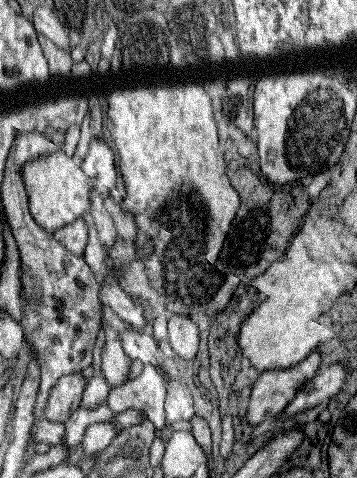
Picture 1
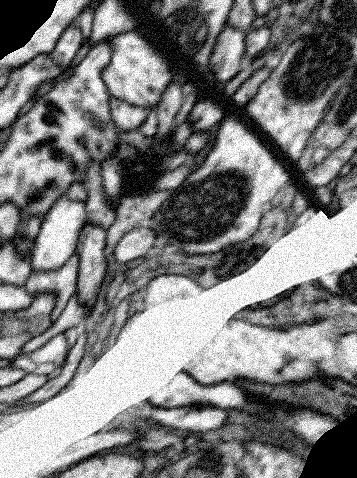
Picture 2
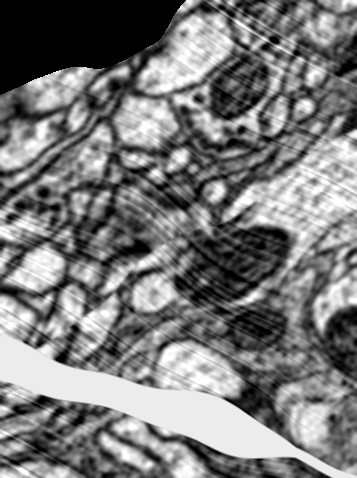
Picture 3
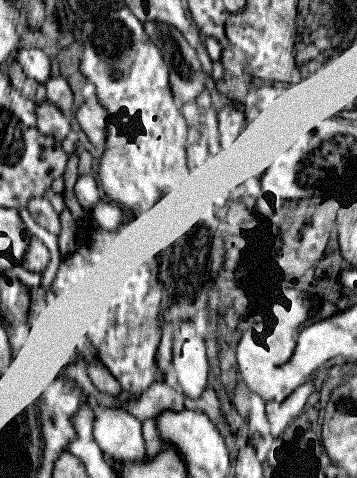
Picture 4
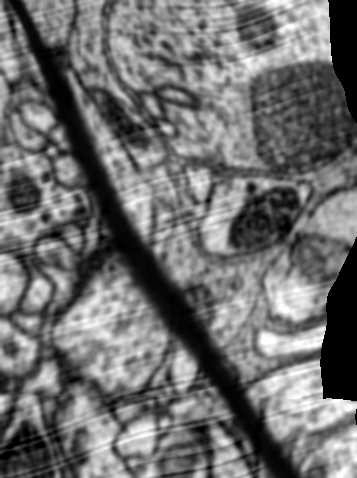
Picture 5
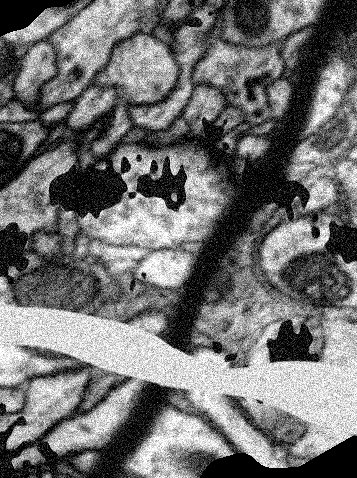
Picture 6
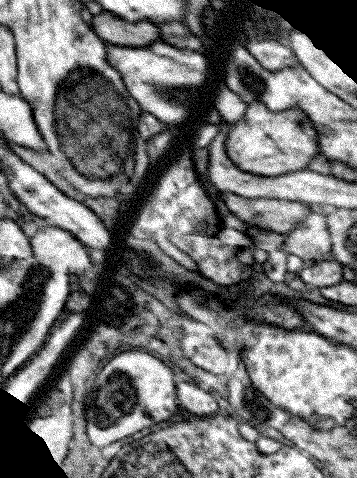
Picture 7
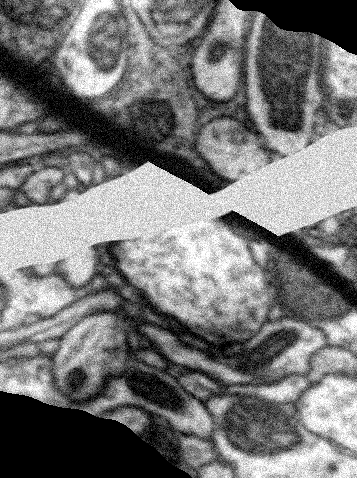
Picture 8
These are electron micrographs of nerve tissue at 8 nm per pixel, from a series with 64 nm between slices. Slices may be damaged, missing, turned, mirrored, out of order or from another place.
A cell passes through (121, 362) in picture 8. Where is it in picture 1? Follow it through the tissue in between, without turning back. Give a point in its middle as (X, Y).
(57, 191)

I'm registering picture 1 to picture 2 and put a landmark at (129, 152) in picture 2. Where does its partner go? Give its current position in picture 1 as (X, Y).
(95, 262)

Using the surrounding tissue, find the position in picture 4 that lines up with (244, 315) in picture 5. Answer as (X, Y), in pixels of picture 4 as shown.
(320, 251)

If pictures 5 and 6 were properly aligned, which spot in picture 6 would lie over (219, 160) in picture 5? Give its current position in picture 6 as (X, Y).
(352, 202)

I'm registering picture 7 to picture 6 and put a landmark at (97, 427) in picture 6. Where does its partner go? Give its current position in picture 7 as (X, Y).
(12, 168)

